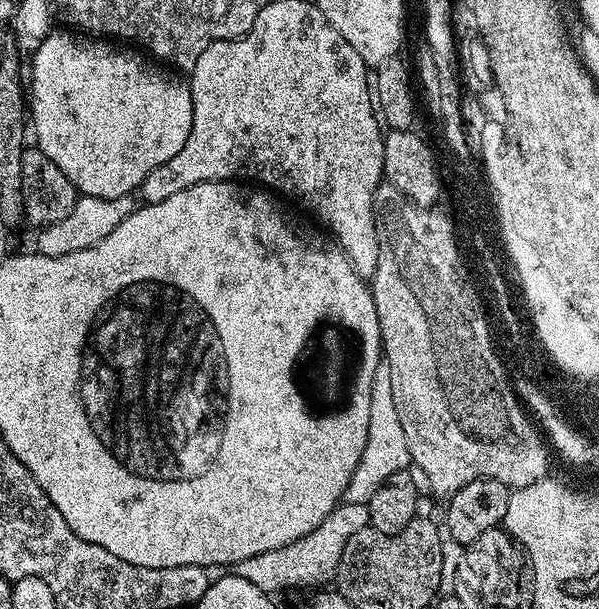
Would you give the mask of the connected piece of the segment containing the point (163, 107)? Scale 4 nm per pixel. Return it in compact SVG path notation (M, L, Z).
M74 29L66 30L70 31L52 30L47 38L35 46L32 51L34 64L30 67L30 81L28 77L28 111L32 116L32 135L38 138L35 139L36 145L44 153L44 157L48 157L48 161L52 161L56 165L56 169L60 169L60 173L64 173L64 177L68 177L68 181L72 181L79 196L115 199L125 195L134 195L141 188L144 177L148 177L148 173L152 173L152 169L164 165L164 161L172 161L172 157L176 157L176 153L180 153L180 149L184 149L184 141L188 141L188 133L192 129L192 93L189 82L185 78L171 73L165 66L151 61L145 54L139 53L137 50L134 50L135 52L125 51L122 48L125 46L115 45L105 38L91 37L89 34L79 33Z

